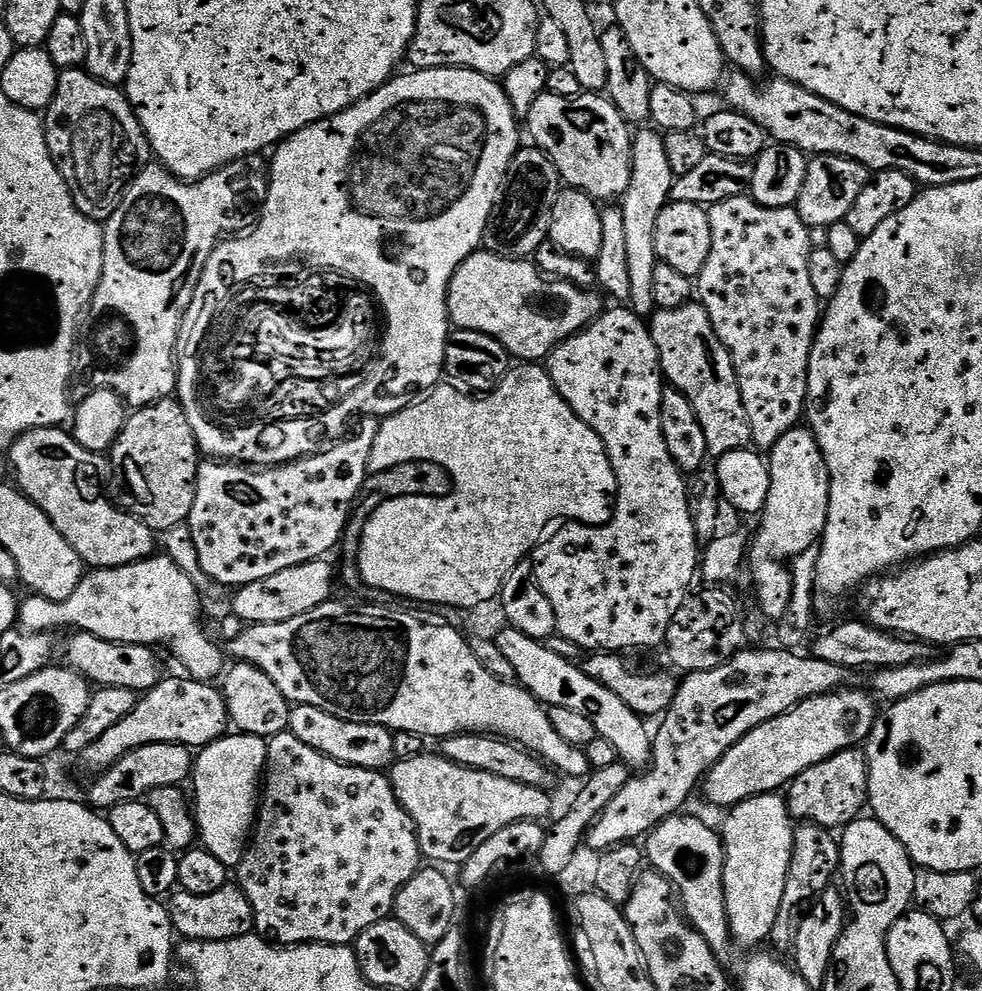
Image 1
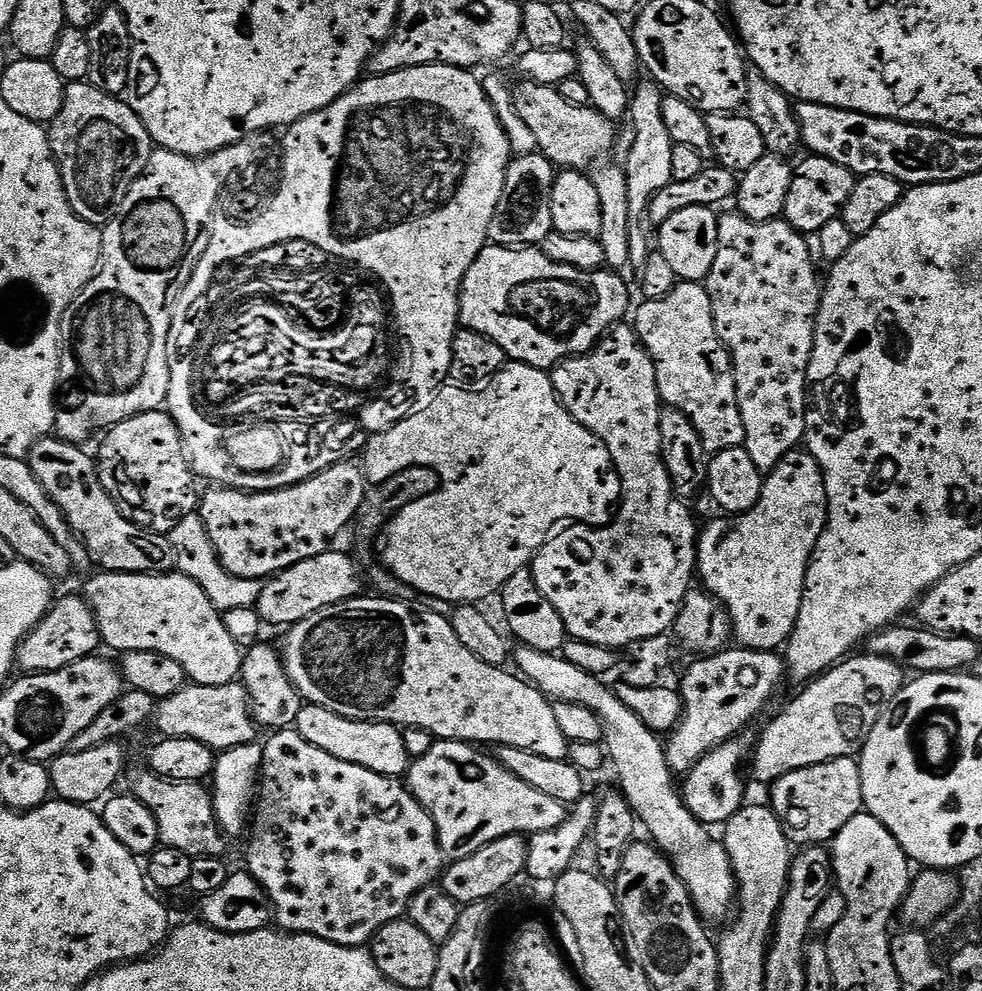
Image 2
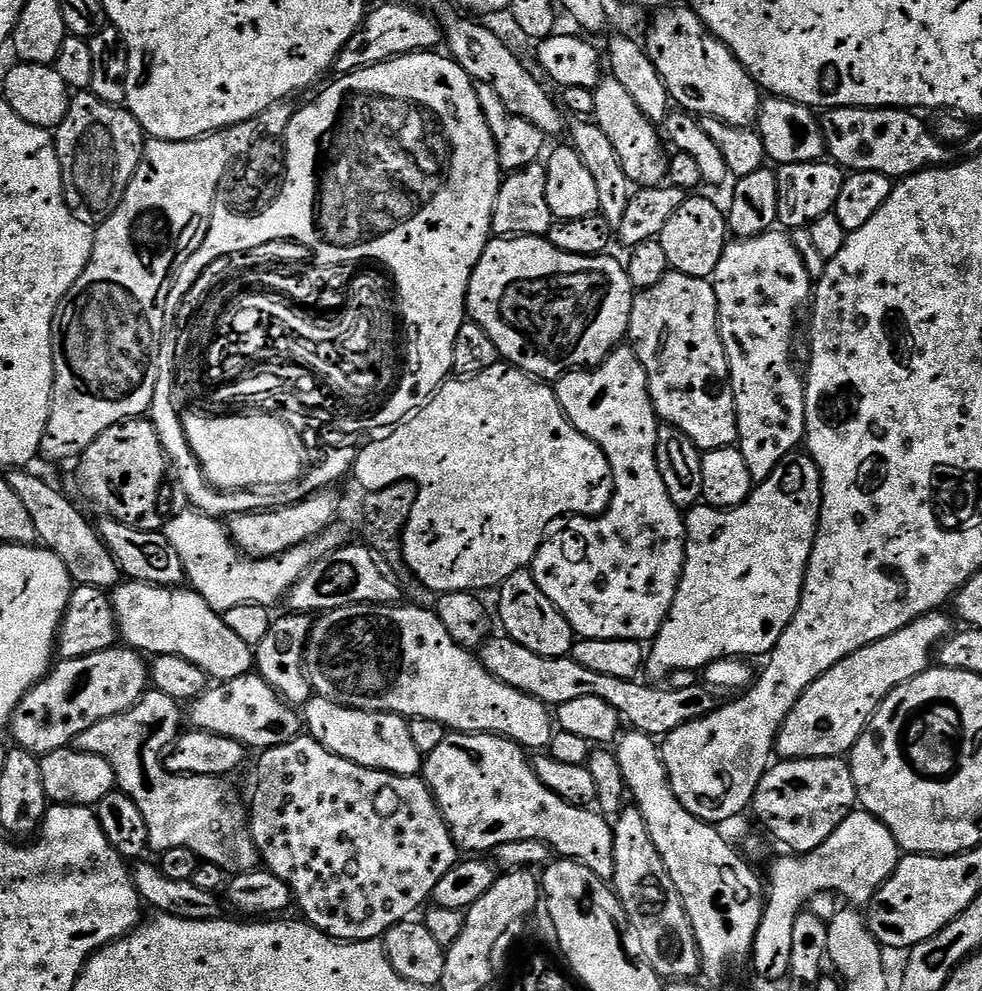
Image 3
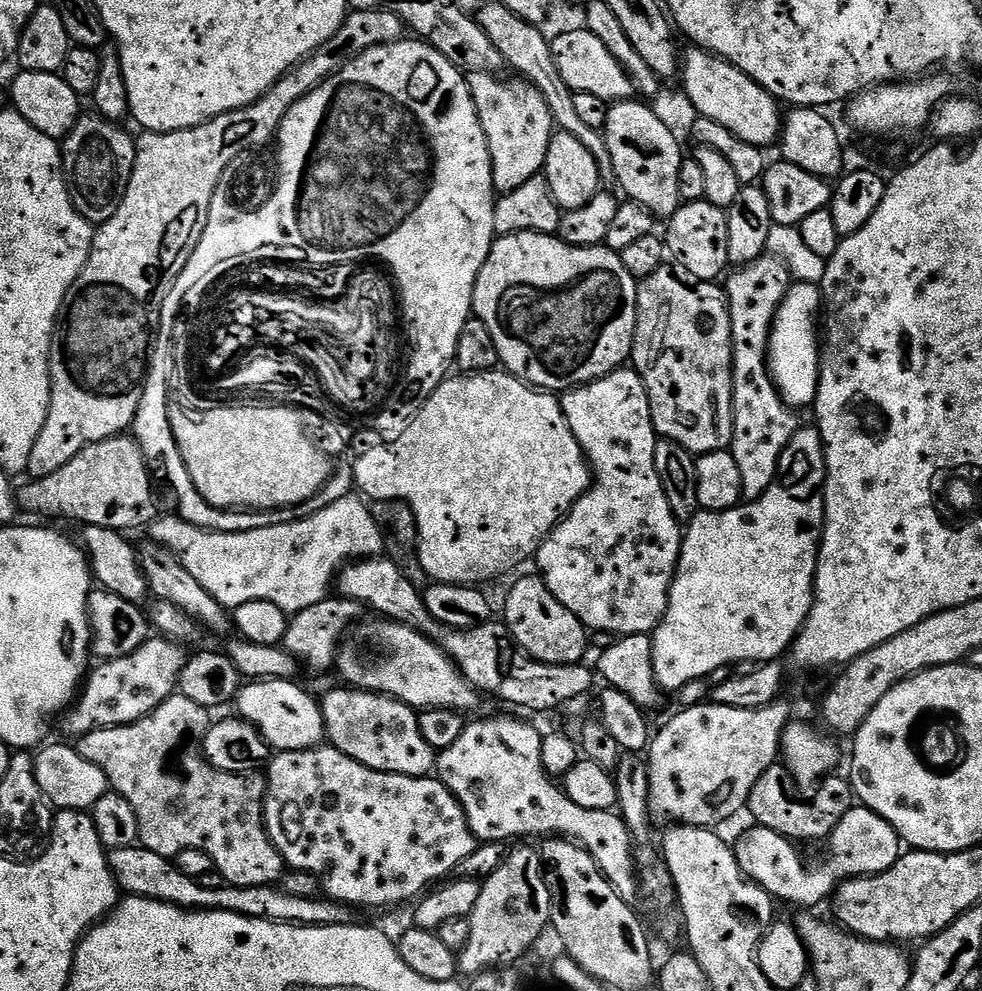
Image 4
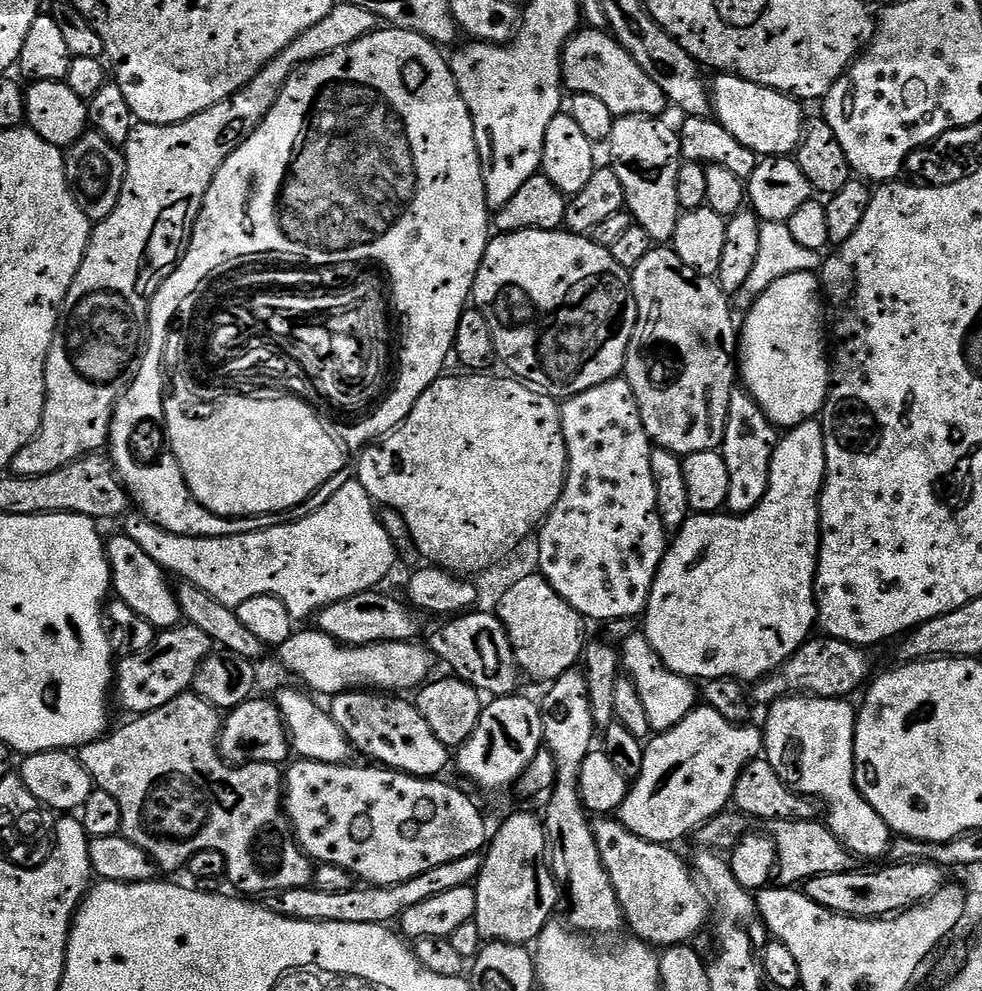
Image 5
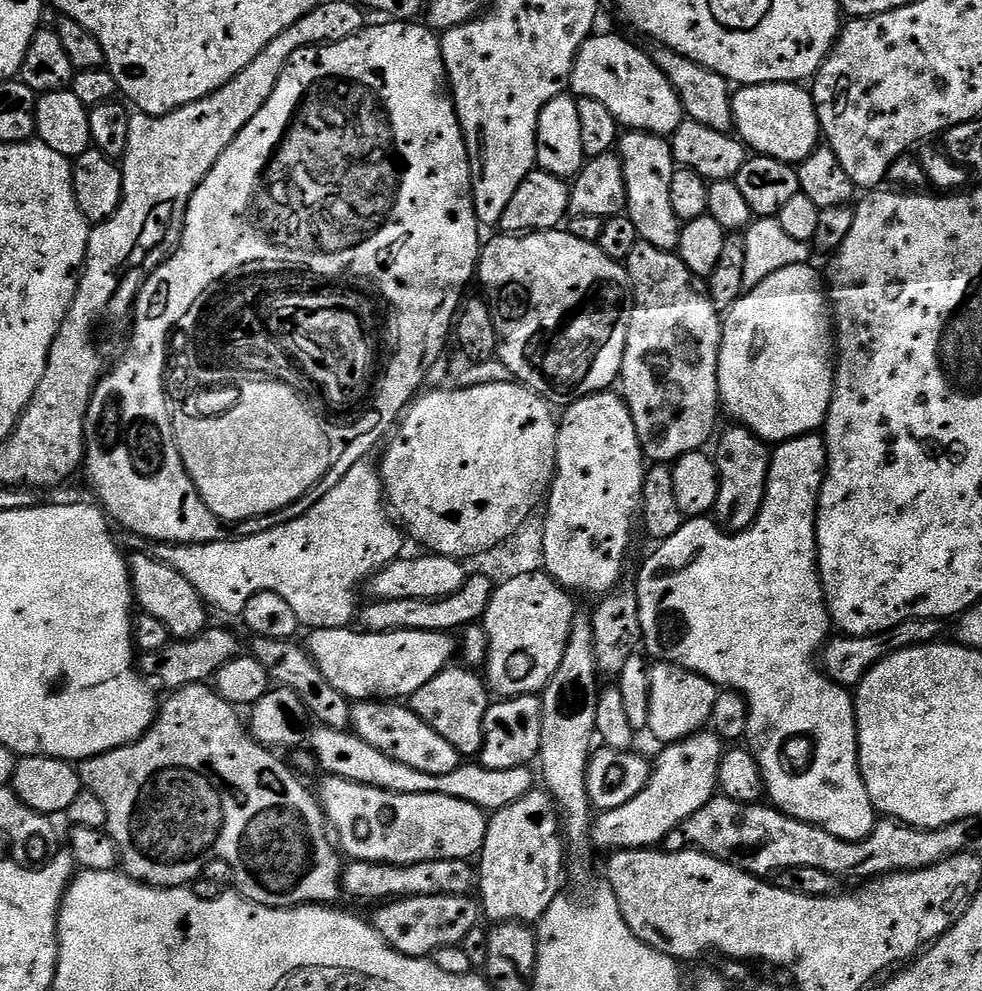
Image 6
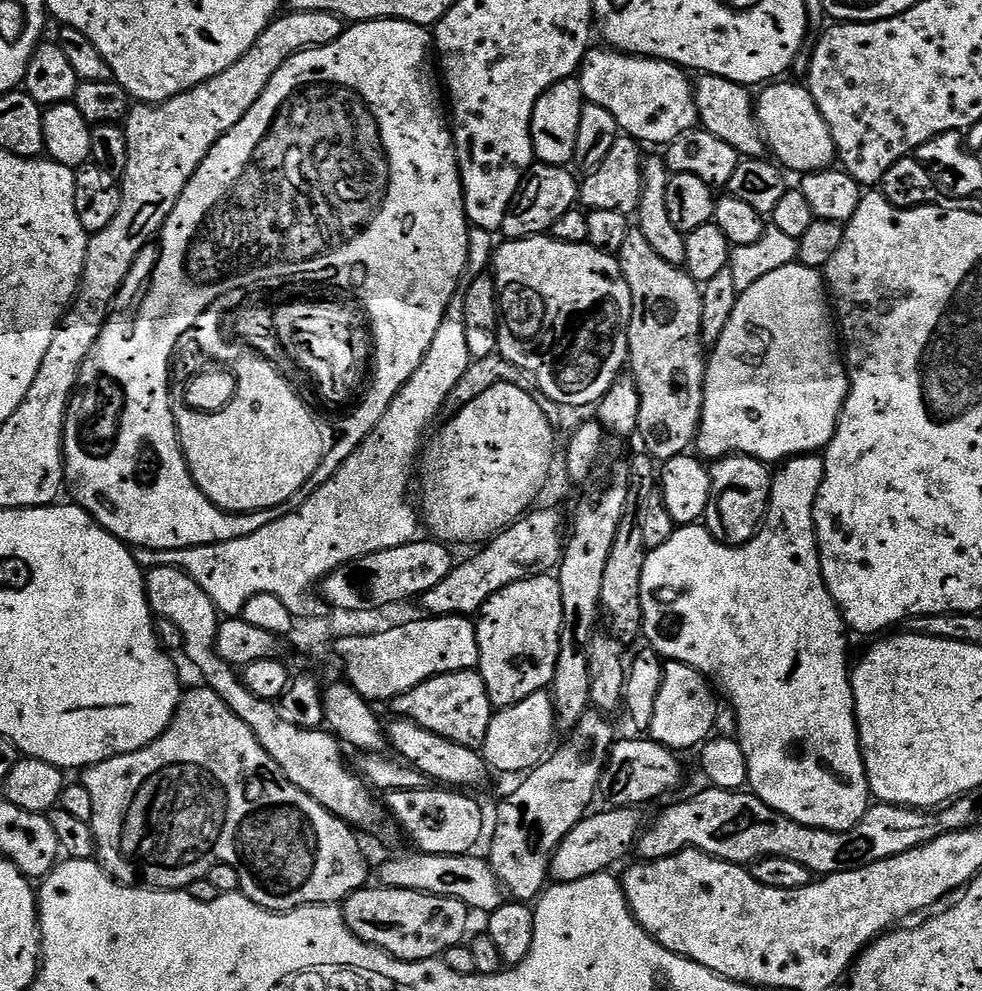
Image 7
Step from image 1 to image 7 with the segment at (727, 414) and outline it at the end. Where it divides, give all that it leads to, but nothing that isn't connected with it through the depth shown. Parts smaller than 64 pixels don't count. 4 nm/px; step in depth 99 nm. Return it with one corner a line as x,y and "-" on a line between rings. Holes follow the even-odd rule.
630,230
626,234
626,242
622,242
622,250
618,253
620,269
630,286
632,295
632,317
628,327
628,354
630,357
630,374
636,380
638,392
640,394
640,409
638,410
638,437
644,443
643,451
657,462
663,462
683,456
693,447
696,439
696,432
700,429
700,419
702,418
702,406
704,405
704,373
706,371
706,345
700,327
702,326
702,298
700,297
701,285
697,284
683,267
666,262
666,258
658,258
654,254
654,249
650,247
650,242
646,242
646,237
638,230

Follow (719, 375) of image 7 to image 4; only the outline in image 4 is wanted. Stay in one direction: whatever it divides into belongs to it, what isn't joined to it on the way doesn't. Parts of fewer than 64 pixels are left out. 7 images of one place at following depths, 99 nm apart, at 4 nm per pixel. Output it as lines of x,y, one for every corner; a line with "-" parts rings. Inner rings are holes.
793,283
784,295
780,308
776,311
776,321
772,323
772,333
768,339
768,373
776,383
776,389
786,401
789,408
801,410
813,403
816,398
816,387
820,381
820,344
818,343
818,313
822,308
822,297
817,285

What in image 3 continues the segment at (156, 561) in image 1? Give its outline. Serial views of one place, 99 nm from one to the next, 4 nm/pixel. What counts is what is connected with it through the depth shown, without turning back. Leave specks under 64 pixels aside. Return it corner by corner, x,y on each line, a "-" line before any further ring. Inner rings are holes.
124,582
111,593
112,605
116,611
116,627
121,641
141,654
177,656
194,662
209,678
216,682
233,680
249,675
254,668
254,648
238,638
224,621
221,613
214,611
197,592
184,586
160,588
157,584

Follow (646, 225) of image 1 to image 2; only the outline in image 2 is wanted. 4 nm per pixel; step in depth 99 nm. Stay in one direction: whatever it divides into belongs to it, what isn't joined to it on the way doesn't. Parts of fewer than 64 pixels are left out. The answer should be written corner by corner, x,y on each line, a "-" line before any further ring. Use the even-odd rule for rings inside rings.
644,78
631,89
627,115
632,116
632,149
628,152
628,161
622,167
626,174
626,186
630,197
630,264
633,269
643,268
650,251
648,245
649,229
642,223
648,202
658,190
665,188
673,181
670,174
670,150
673,142
666,122
662,122
662,102
665,93
659,84
651,78
-
644,80
644,81
643,81
-
640,220
641,224
640,225
-
644,228
645,229
644,229

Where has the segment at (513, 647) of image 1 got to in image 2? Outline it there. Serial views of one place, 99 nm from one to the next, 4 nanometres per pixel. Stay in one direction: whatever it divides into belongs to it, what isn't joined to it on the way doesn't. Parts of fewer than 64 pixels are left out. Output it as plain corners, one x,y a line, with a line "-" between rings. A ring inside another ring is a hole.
517,647
514,652
514,664
519,675
528,683
539,688
545,696
553,701
574,702
586,706
598,714
604,723
606,756
616,767
616,776
620,779
619,791
630,802
636,812
636,819
648,827
651,843
655,844
669,860
680,875
680,880
688,887
692,895
692,904
705,921
727,921
733,915
734,905
738,900
738,885
732,872
732,863
723,843
712,840
707,827
696,819
695,814
684,805
683,795
672,785
674,773
664,753
665,745
657,733
651,732
616,696
615,691
600,681
599,675
592,675
564,660
560,654
539,652
533,648

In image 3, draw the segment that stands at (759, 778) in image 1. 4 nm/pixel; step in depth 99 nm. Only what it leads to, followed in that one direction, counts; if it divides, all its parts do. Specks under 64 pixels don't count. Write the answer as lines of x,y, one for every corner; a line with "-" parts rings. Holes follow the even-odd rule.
937,610
919,616
902,630
870,646
862,646
862,650
854,650
854,654
826,670
826,674
822,674
822,678
815,680
802,698
798,698
794,710
790,710
776,736
775,755
786,760
847,757
872,723
880,703
899,684
910,682
933,667
934,653
954,632
953,617
946,613

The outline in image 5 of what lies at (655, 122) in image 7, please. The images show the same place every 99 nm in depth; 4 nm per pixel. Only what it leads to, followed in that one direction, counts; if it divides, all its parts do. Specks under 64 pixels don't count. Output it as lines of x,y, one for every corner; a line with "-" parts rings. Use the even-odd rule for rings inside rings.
580,30
565,45
563,87
572,94
578,92
594,94
594,98
599,98
617,118
621,116
660,118
665,115
664,111
669,111
670,108
666,94
662,94
658,82
654,82
654,78
650,78
650,74
646,74
646,70
642,70
642,66
638,66
638,62
634,62
634,58
630,58
628,51
616,41
615,36
604,30

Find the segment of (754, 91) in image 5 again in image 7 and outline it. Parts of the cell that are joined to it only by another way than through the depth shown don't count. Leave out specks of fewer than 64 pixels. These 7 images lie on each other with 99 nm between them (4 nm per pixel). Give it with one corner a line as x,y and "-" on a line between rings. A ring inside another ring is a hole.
784,82
769,83
763,89
765,92
761,96
757,95
754,100
756,120
760,124
760,131
764,133
767,147
773,152
771,155
789,173
807,174
831,169
837,163
838,157
836,143
830,134
826,118
822,118
814,98
803,83
780,83

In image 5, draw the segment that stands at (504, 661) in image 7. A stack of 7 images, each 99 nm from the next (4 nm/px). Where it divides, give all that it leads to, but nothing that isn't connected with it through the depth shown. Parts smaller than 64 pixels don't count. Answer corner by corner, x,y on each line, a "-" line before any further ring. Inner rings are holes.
535,574
520,578
502,599
498,615
508,630
517,669
527,679
529,676
532,680
551,682
581,663
586,647
585,617
567,604
543,576

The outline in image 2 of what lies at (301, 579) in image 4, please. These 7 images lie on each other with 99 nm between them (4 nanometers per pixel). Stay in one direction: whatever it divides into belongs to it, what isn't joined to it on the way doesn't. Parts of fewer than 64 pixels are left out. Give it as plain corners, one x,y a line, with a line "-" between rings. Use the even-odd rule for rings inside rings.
199,514
183,516
166,535
170,546
174,546
176,568
180,575
198,582
198,586
202,586
206,598
210,598
210,602
221,614
243,607
255,609
260,597
261,581
238,578
224,569

